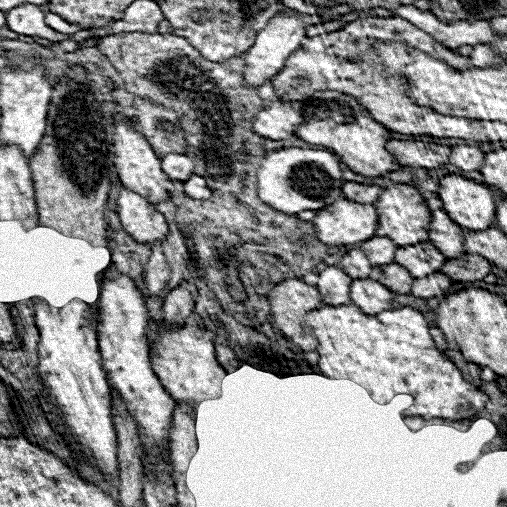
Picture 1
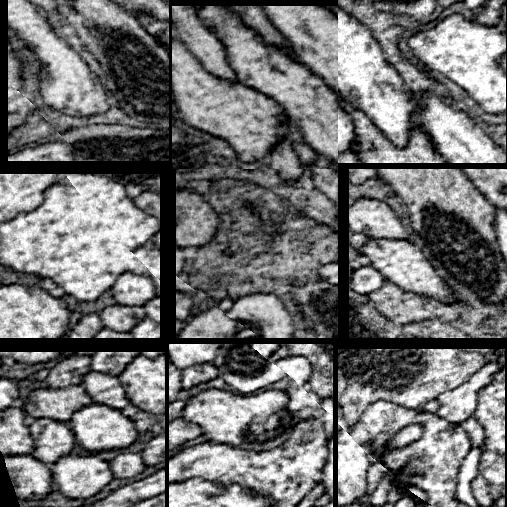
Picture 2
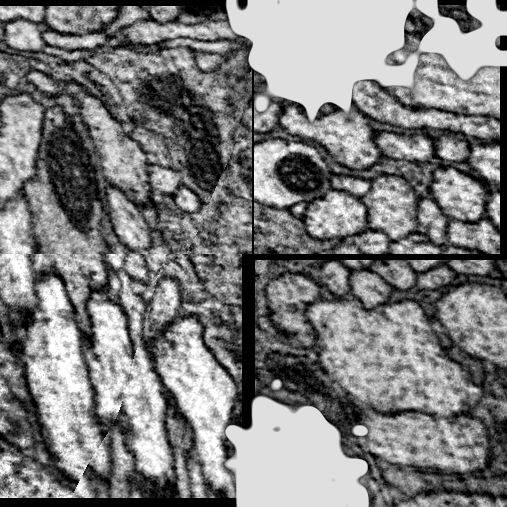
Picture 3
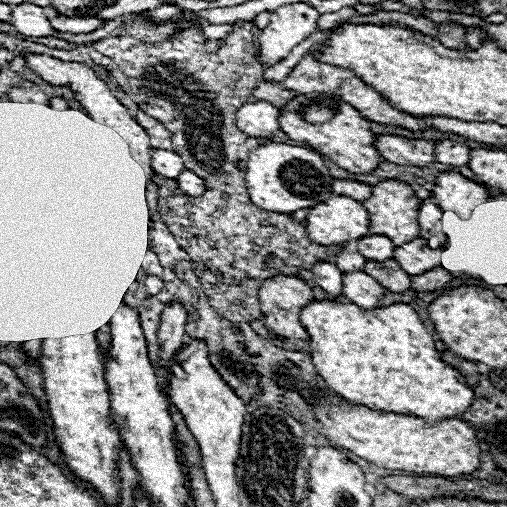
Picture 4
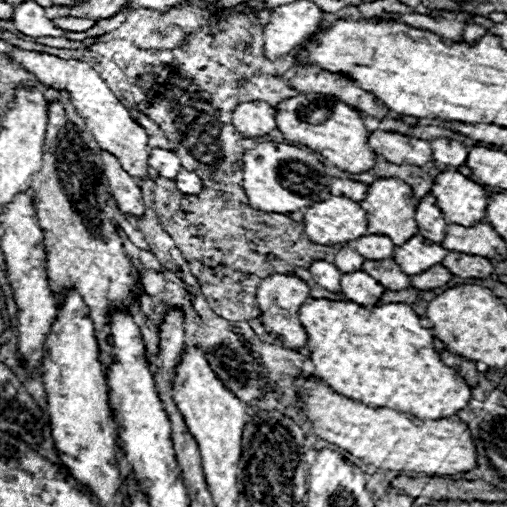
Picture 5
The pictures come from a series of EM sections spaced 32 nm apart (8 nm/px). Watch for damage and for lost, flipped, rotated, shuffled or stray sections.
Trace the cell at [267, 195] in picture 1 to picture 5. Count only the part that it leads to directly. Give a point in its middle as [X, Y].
[278, 179]

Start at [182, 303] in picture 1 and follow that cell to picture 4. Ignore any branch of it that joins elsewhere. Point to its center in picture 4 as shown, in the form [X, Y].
[172, 333]

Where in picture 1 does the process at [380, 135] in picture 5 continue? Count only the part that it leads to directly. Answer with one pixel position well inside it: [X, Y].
[421, 155]

